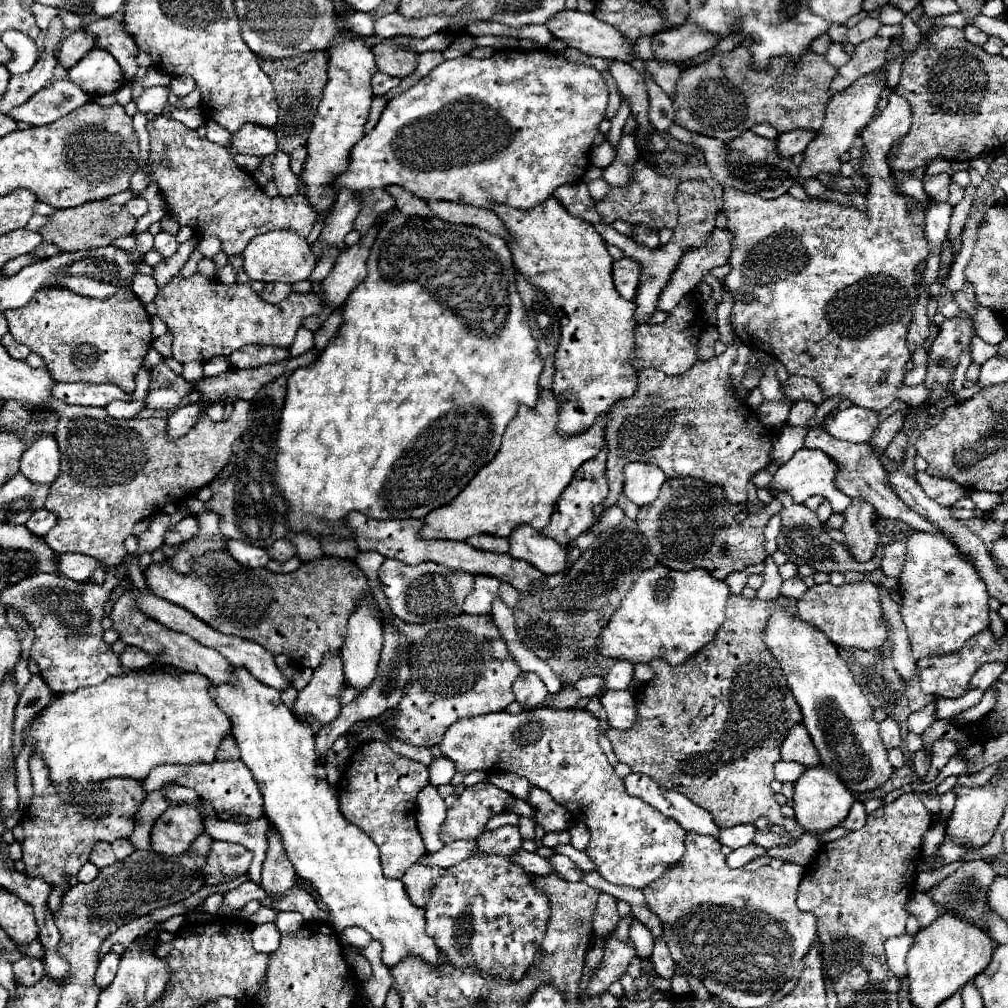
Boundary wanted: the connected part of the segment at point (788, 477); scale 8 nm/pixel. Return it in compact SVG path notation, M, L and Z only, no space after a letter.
M802 448L798 450L786 464L782 464L778 468L778 472L774 474L774 484L772 488L768 488L770 492L784 492L784 494L790 494L796 502L804 502L808 496L814 496L814 494L822 494L834 510L846 510L850 504L852 504L852 498L842 494L838 490L838 486L834 484L836 480L836 474L838 474L838 464L832 462L830 456L826 456L822 450L810 450L810 448Z

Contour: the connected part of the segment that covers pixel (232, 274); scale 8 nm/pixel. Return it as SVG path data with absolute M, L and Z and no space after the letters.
M226 264L226 266L218 269L216 278L222 283L232 284L236 281L236 270L231 264Z

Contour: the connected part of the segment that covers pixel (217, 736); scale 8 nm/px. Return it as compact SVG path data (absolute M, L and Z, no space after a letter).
M174 666L110 676L98 686L56 694L42 716L30 720L24 740L32 742L32 752L42 752L64 800L72 798L74 782L84 786L114 776L142 780L160 764L214 762L222 738L232 734L232 724L210 698L210 686L206 676Z

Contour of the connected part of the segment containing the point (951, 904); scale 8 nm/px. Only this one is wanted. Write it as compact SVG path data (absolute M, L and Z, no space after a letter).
M972 860L962 864L958 870L954 870L948 878L940 880L938 884L934 884L928 892L932 894L932 900L940 906L946 906L946 912L958 914L962 916L962 920L970 922L970 924L978 924L982 930L988 930L986 924L986 912L990 910L990 906L986 904L986 890L990 888L990 884L994 882L998 874L992 870L992 866L986 860Z

